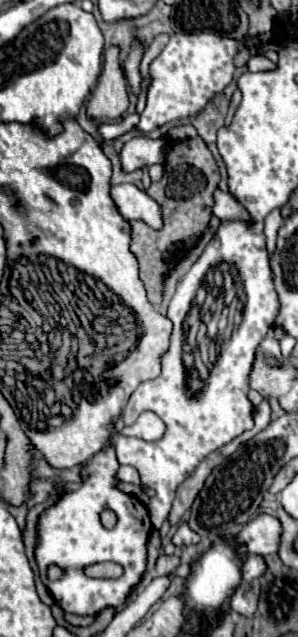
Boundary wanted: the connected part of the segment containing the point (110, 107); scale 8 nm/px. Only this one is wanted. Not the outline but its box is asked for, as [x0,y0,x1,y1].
[87,47,129,121]

